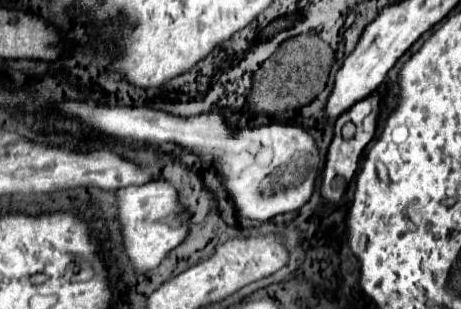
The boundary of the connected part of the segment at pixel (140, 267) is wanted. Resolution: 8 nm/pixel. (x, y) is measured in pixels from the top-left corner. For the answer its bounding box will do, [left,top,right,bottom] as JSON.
[113,182,187,272]

